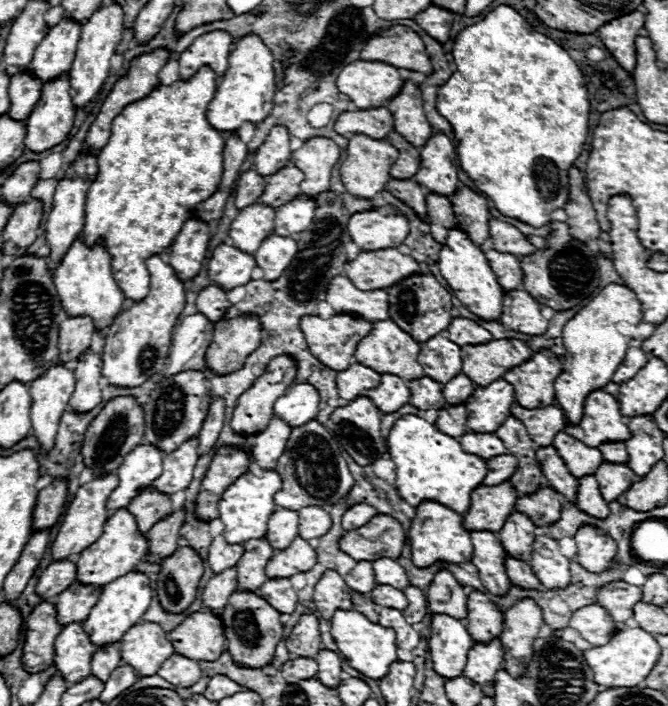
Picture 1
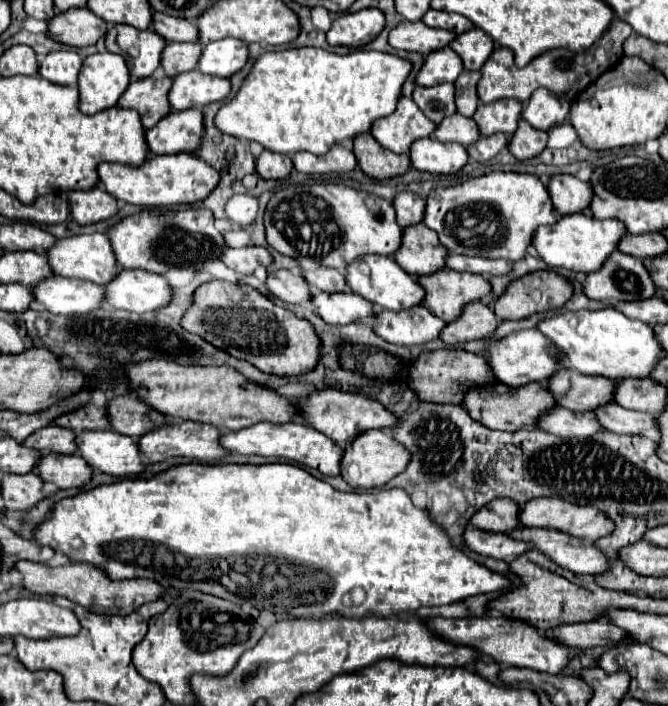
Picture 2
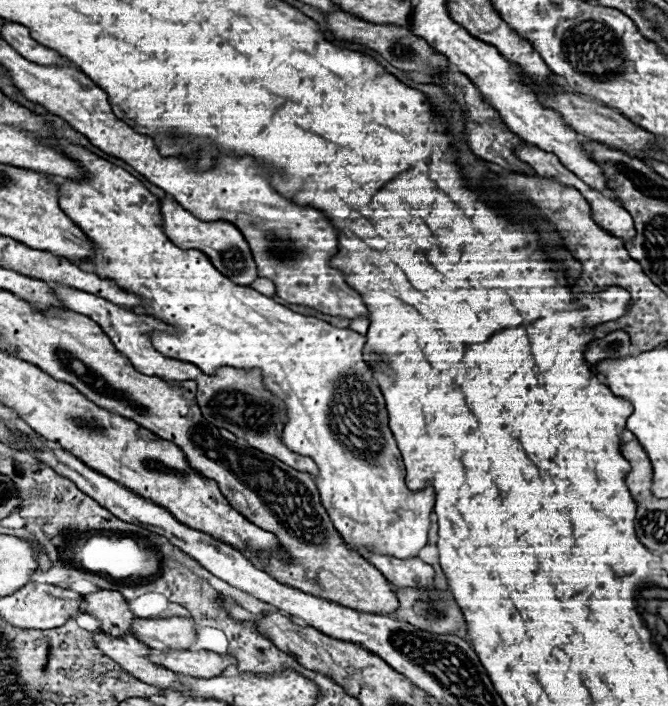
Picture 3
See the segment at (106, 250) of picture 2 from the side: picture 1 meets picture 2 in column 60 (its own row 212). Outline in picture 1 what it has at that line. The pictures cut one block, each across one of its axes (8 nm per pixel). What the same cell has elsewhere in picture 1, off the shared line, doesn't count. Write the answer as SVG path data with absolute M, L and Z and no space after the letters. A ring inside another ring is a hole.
M258 202L242 208L230 226L230 244L248 254L254 254L260 242L274 232L274 218L276 208Z

